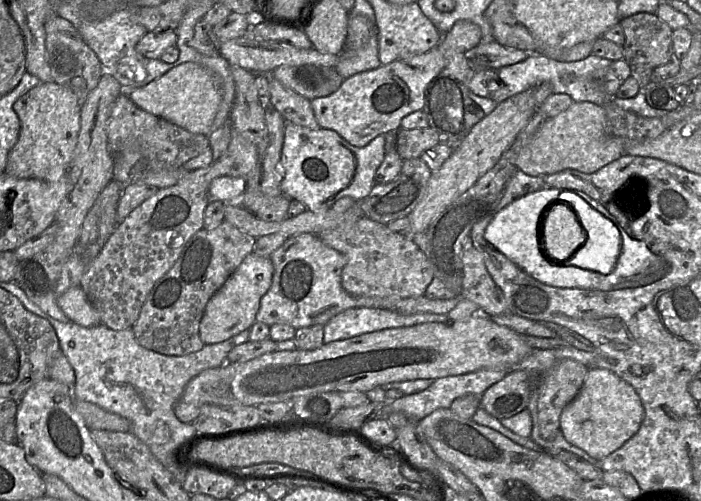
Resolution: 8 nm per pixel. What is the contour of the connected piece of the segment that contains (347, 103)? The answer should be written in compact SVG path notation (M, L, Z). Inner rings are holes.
M458 20L449 32L443 34L438 46L430 51L357 73L344 79L333 94L311 100L315 118L321 128L337 132L353 146L364 147L380 134L398 131L405 116L422 110L425 90L445 67L444 54L447 50L465 53L481 41L482 32L478 25L468 20Z

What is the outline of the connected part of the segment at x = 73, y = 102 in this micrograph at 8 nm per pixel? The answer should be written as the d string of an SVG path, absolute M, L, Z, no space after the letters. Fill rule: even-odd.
M41 82L19 97L13 109L21 123L19 137L8 154L5 173L22 179L56 181L67 173L80 131L82 102L66 86Z

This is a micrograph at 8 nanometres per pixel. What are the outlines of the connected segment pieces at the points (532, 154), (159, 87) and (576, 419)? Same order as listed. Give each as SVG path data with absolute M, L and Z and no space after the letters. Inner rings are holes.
M574 102L564 112L547 119L522 147L516 158L516 168L530 176L554 174L566 169L591 174L625 155L626 141L610 131L603 106L591 102Z
M187 62L138 88L124 88L123 94L140 109L165 119L191 133L207 136L221 102L215 77L204 66Z
M591 367L577 396L561 412L559 429L570 444L602 460L638 432L643 418L642 401L629 383L608 369Z

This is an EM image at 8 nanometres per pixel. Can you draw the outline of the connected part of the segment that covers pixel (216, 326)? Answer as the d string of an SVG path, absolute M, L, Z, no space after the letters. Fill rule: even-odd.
M254 252L245 257L239 267L230 275L225 284L208 301L199 325L199 334L205 344L226 341L240 332L250 329L256 322L261 298L271 287L274 265L270 257L258 256Z

